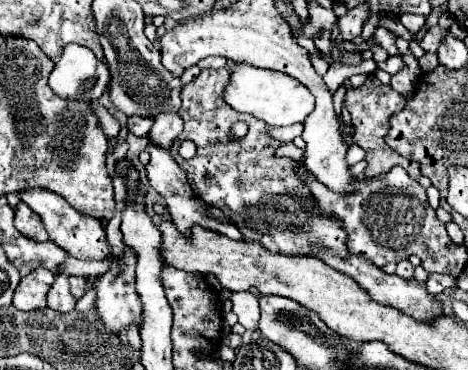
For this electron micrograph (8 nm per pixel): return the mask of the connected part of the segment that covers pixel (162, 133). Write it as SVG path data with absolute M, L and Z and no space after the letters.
M158 114L154 118L152 130L148 132L148 140L150 144L162 150L170 150L172 142L178 138L180 132L182 132L182 118L178 114Z

